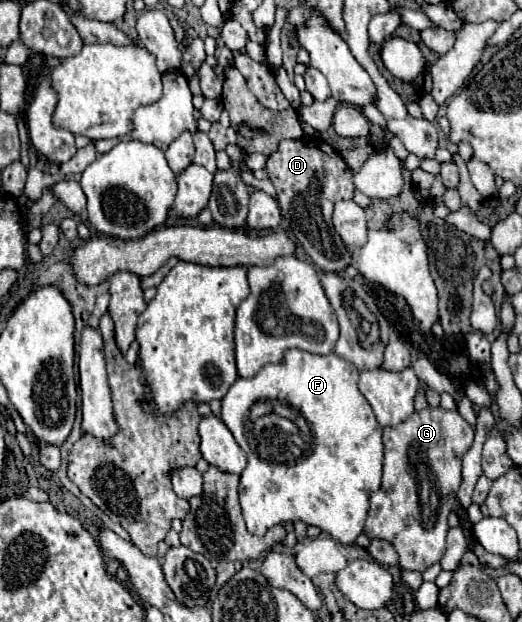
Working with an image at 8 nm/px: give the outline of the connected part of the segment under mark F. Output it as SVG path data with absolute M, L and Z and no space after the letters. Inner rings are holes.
M300 349L286 351L286 361L278 365L264 365L254 377L238 379L228 395L222 399L222 417L224 425L234 435L236 443L248 455L248 465L240 475L240 507L246 521L246 527L252 535L264 535L274 525L284 525L286 521L302 521L306 525L314 525L324 533L332 535L334 541L342 545L354 545L356 537L362 533L366 515L368 515L368 495L380 489L382 477L382 427L378 425L370 403L358 391L358 369L340 359L336 353L314 355ZM256 401L286 401L296 407L306 423L308 435L290 439L288 435L270 435L268 439L258 439L258 445L250 443L244 437L244 421L250 413L250 407Z

